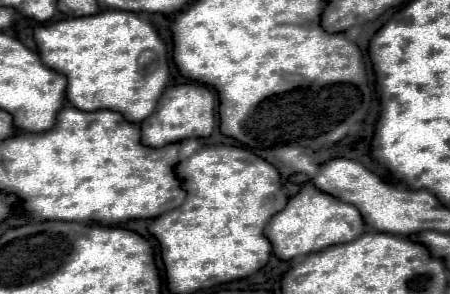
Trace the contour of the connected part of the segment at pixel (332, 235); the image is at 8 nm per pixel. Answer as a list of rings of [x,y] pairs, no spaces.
[[[307,184],[295,194],[287,206],[277,212],[269,224],[265,226],[263,234],[273,246],[273,254],[279,260],[291,260],[295,256],[319,252],[333,244],[345,244],[353,238],[359,238],[365,232],[365,224],[361,222],[361,214],[357,214],[355,206],[349,206],[337,198],[329,198],[329,194],[321,194],[315,186]]]

